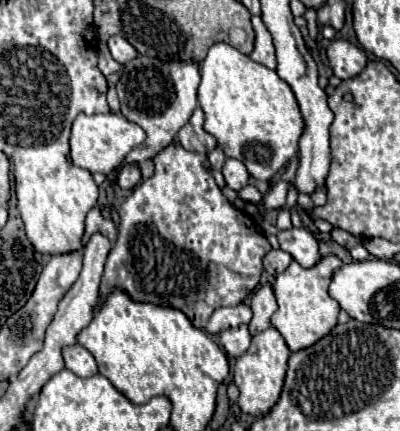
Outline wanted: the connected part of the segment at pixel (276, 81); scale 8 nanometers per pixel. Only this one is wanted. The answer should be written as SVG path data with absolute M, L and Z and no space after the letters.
M219 42L209 48L207 58L199 66L201 84L199 84L199 104L205 112L205 130L215 136L219 148L223 148L225 156L237 158L245 164L247 172L257 180L271 180L293 156L299 152L299 138L305 128L305 120L299 112L299 104L295 100L293 90L287 82L283 82L275 70L269 70L263 64L257 64L247 54L241 54L233 46Z

